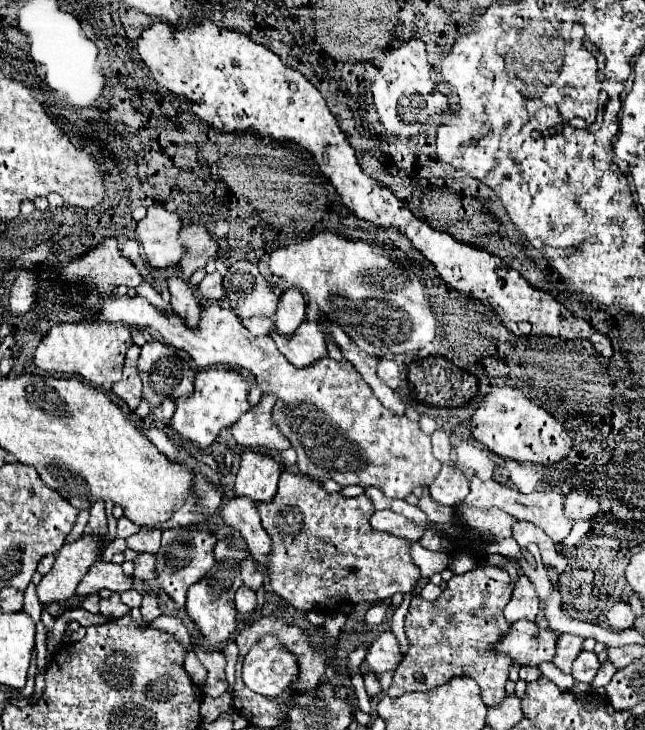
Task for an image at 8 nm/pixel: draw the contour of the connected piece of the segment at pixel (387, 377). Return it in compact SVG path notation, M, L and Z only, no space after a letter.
M381 359L379 361L379 369L377 369L377 375L381 381L385 381L391 389L397 389L399 387L399 367L395 361L389 361L389 359Z

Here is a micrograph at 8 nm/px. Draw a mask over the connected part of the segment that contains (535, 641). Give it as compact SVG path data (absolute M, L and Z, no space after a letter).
M521 619L511 625L511 633L503 637L497 649L517 659L519 665L539 665L555 657L557 639L559 637L549 627Z

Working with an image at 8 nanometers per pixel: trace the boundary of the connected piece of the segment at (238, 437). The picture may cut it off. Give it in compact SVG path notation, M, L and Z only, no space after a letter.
M275 393L263 395L261 401L231 427L231 433L239 445L277 451L285 451L291 447L289 439L279 431L277 423L271 417L275 397Z

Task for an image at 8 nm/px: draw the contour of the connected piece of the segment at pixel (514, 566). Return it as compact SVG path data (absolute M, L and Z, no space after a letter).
M505 557L505 561L499 565L499 569L503 569L503 571L509 573L509 577L511 577L511 585L513 585L513 587L515 587L515 583L517 583L517 579L525 573L525 571L521 569L521 561L519 561L519 557Z

